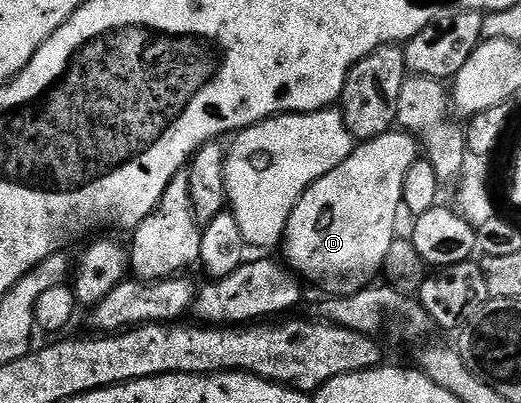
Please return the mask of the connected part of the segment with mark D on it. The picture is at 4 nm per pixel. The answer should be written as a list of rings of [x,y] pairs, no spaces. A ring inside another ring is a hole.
[[[391,130],[380,134],[380,138],[361,141],[336,170],[328,170],[324,178],[312,182],[296,202],[280,245],[280,252],[286,255],[285,263],[307,285],[315,284],[326,294],[350,296],[367,287],[373,281],[370,279],[381,273],[388,246],[392,246],[396,238],[398,212],[403,211],[404,178],[408,178],[408,170],[412,170],[419,159],[420,145],[408,132]]]

